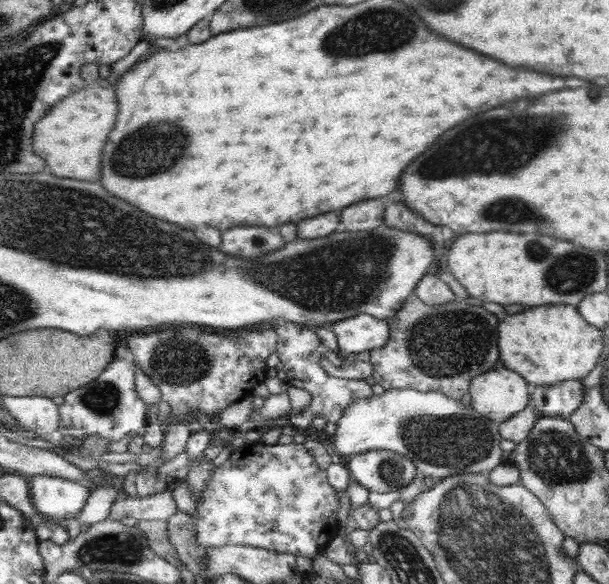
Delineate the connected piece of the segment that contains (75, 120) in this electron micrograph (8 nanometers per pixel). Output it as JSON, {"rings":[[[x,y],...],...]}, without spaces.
{"rings":[[[87,84],[76,94],[55,105],[38,122],[35,126],[35,151],[47,160],[48,170],[58,177],[100,182],[103,176],[103,152],[118,120],[119,100],[113,86]]]}

